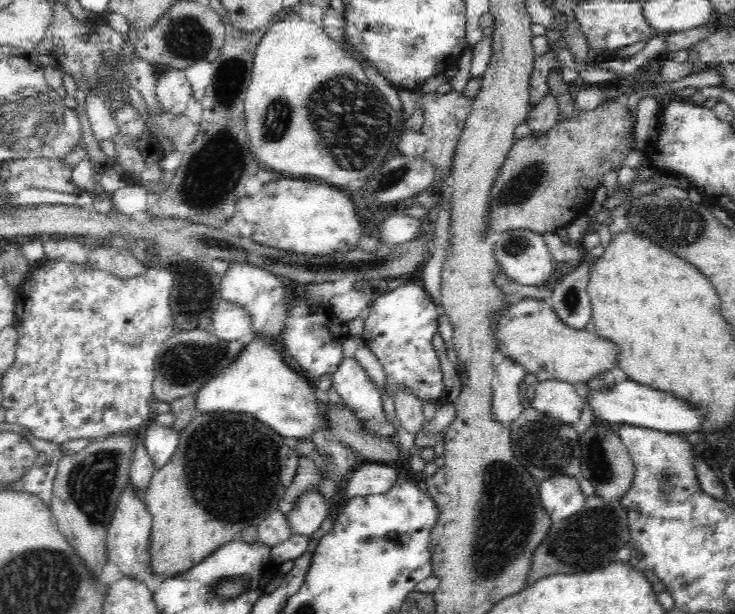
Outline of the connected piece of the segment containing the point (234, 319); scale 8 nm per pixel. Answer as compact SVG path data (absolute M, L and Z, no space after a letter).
M222 300L214 312L213 333L226 342L253 334L250 315L238 304Z

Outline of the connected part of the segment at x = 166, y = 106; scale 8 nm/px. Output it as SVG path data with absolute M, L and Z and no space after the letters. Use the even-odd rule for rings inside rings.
M154 63L153 75L156 78L154 96L161 112L184 116L192 96L194 87L186 79L185 70Z

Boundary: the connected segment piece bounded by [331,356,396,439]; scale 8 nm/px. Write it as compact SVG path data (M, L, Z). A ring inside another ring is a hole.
M343 356L338 363L337 371L332 376L331 383L344 402L351 406L349 408L351 414L358 418L358 422L364 423L367 432L381 438L392 436L396 439L396 432L382 414L380 393L355 357Z

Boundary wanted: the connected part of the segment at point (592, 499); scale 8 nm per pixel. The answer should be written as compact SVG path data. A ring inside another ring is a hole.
M600 495L587 496L586 504L580 512L567 520L551 523L549 531L541 543L534 549L530 572L526 579L528 584L534 584L542 576L550 574L574 574L574 572L588 572L614 560L616 550L620 550L630 539L628 518L621 507L620 499L604 499Z

